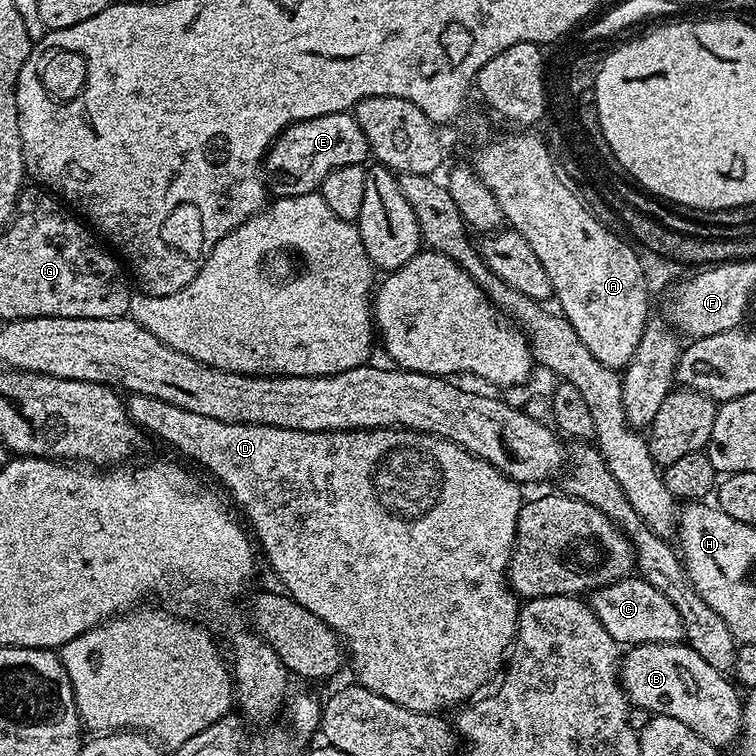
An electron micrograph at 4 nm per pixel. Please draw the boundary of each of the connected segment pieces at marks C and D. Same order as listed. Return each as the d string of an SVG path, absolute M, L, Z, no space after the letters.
M629 574L613 584L593 588L590 607L598 622L602 622L606 634L621 646L675 644L684 640L684 627L682 618L678 618L678 610L674 610L674 605L639 575Z
M134 392L134 393L131 393L131 395L129 395L129 396L128 396L128 397L127 397L127 400L126 400L126 407L127 407L127 410L128 410L128 417L129 417L129 418L130 418L130 419L131 419L131 420L135 420L135 421L136 421L136 423L137 423L137 424L139 424L139 425L140 425L140 427L141 427L141 429L144 429L144 430L145 430L145 431L146 431L146 432L147 432L147 433L148 433L148 431L150 431L150 432L153 432L153 434L154 434L154 435L156 435L156 436L157 436L157 438L158 438L158 439L160 439L160 440L165 440L165 442L166 442L166 443L168 443L168 444L169 444L169 446L170 446L170 447L172 447L172 448L177 448L177 450L178 450L178 451L180 451L180 452L181 452L181 454L182 454L182 455L184 455L184 456L189 456L189 458L190 458L190 459L192 459L192 460L193 460L193 462L194 462L194 463L196 463L196 464L201 464L201 466L202 466L202 467L204 467L204 468L205 468L205 470L206 470L206 471L208 471L208 472L213 472L213 474L214 474L214 475L216 475L216 476L217 476L217 478L218 478L218 479L220 479L220 480L221 480L221 482L222 482L222 483L224 483L224 484L225 484L225 486L226 486L226 487L228 487L228 492L229 492L229 494L230 494L230 495L232 495L232 496L233 496L233 498L234 498L234 499L236 499L236 500L237 500L237 502L238 502L238 503L240 503L240 508L241 508L241 510L242 510L242 511L244 511L244 512L245 512L245 514L246 514L246 515L248 515L248 520L249 520L249 521L248 521L248 520L247 520L247 523L248 523L248 524L249 524L249 525L250 525L250 528L251 528L251 524L250 524L250 523L252 523L252 528L253 528L253 529L252 529L252 528L251 528L251 531L252 531L252 532L253 532L253 533L254 533L254 536L255 536L255 532L254 532L254 531L256 531L256 536L257 536L257 537L256 537L256 536L255 536L255 539L256 539L256 540L257 540L257 541L258 541L258 544L259 544L259 540L258 540L258 539L260 539L260 544L261 544L261 546L262 546L262 547L264 547L264 556L265 556L265 558L266 558L266 559L268 559L268 564L269 564L269 566L270 566L270 567L272 567L272 568L273 568L273 570L274 570L274 571L276 571L276 576L277 576L277 578L278 578L278 579L280 579L280 580L281 580L281 582L282 582L282 583L284 583L284 585L282 585L282 588L283 588L283 591L284 591L284 592L285 592L285 593L287 593L287 595L289 595L289 596L291 596L291 597L292 597L292 599L293 599L293 600L296 600L296 601L297 601L297 602L298 602L298 603L299 603L299 604L301 604L301 605L302 605L302 606L306 606L306 610L310 610L310 614L318 614L318 618L322 618L322 622L326 622L326 626L330 626L330 627L331 627L331 628L332 628L332 629L333 629L333 630L335 630L335 631L336 631L336 634L337 634L337 636L339 636L339 637L340 637L340 639L341 639L341 641L342 641L342 644L343 644L343 647L344 647L344 648L345 648L345 649L346 649L346 660L347 660L347 663L348 663L348 664L349 664L349 665L350 665L350 664L351 664L351 663L352 663L352 672L353 672L353 674L354 674L354 675L356 675L356 676L353 676L353 677L354 677L354 680L355 680L355 683L357 683L357 684L361 684L361 686L363 686L363 687L364 687L364 688L365 688L365 689L366 689L366 690L370 690L370 691L371 691L371 692L373 692L373 693L374 693L374 694L382 694L382 698L390 698L390 702L398 702L398 706L406 706L406 710L414 710L414 711L415 711L415 712L431 712L431 713L433 713L433 714L436 714L436 713L439 713L439 712L440 712L440 711L441 711L441 710L440 710L440 709L439 709L439 708L448 708L448 707L450 707L450 706L451 706L451 704L456 704L456 705L455 705L455 706L460 706L460 705L463 705L463 704L464 704L464 703L465 703L465 702L468 702L468 701L471 701L471 700L472 700L472 699L473 699L473 697L475 697L475 696L476 696L476 695L477 695L477 693L479 693L479 692L480 692L480 691L481 691L481 689L480 689L480 690L479 690L479 688L480 688L480 687L482 687L482 686L483 686L483 684L484 684L484 683L486 683L486 682L487 682L487 680L488 680L488 679L490 679L490 678L491 678L491 676L492 676L492 675L494 675L494 674L495 674L495 672L496 672L496 671L497 671L497 672L496 672L496 675L497 675L497 673L499 673L499 672L500 672L500 671L501 671L501 668L502 668L502 665L503 665L503 664L504 664L504 663L505 663L505 661L507 661L507 659L508 659L508 657L509 657L509 655L510 655L510 653L511 653L511 650L512 650L512 641L513 641L513 640L515 640L515 638L516 638L516 623L517 623L517 622L518 622L518 618L519 618L519 617L520 617L520 610L521 610L521 607L522 607L522 604L521 604L521 601L520 601L520 600L519 600L519 599L518 599L518 597L517 597L517 595L516 595L516 593L515 593L515 592L513 592L513 591L512 591L512 589L511 589L511 588L509 588L509 587L508 587L508 578L507 578L507 575L508 575L508 563L509 563L509 562L510 562L510 558L511 558L511 557L512 557L512 547L513 547L513 546L514 546L514 542L515 542L515 541L516 541L516 527L517 527L517 526L518 526L518 514L519 514L519 513L520 513L520 505L521 505L521 503L522 503L522 497L520 497L520 492L522 492L522 488L521 488L521 485L519 485L519 484L517 484L517 483L516 483L516 481L515 481L515 480L511 480L511 478L510 478L510 477L509 477L509 476L503 476L503 474L501 474L501 473L500 473L500 472L499 472L499 471L498 471L498 469L497 469L497 468L496 468L496 467L495 467L495 466L493 466L493 464L491 464L491 463L490 463L490 462L486 462L486 461L485 461L485 460L483 460L483 459L482 459L482 458L481 458L481 457L480 457L480 456L475 456L475 455L474 455L474 453L473 453L473 452L467 452L467 450L466 450L466 449L464 449L464 448L463 448L463 447L462 447L462 446L458 446L458 445L457 445L457 444L455 444L455 443L454 443L454 442L450 442L450 441L449 441L449 440L447 440L447 439L446 439L446 438L442 438L442 437L441 437L441 436L435 436L435 435L434 435L434 434L430 434L430 433L429 433L429 432L416 432L416 431L414 431L414 430L413 430L413 428L353 428L353 429L352 429L352 431L351 431L351 432L303 432L303 431L302 431L302 430L290 430L290 429L289 429L289 428L279 428L279 427L278 427L278 426L266 426L266 425L265 425L265 424L235 424L235 423L234 423L234 422L224 422L224 421L219 421L219 420L218 420L218 418L206 418L206 414L194 414L194 413L193 413L193 412L192 412L192 411L190 411L190 410L182 410L182 406L170 406L170 402L162 402L162 401L161 401L161 400L159 400L159 399L158 399L158 398L150 398L150 397L149 397L149 396L147 396L147 395L146 395L146 394L138 394L138 393L137 393L137 392Z

